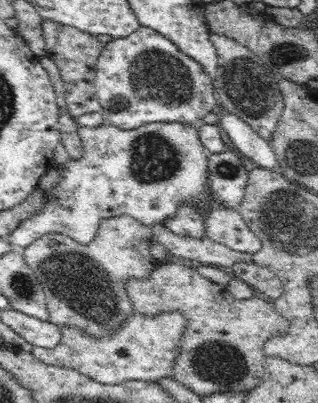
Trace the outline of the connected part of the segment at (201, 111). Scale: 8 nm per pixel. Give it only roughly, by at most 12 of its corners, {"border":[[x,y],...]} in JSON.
{"border":[[144,27],[104,45],[106,124],[199,127],[217,104],[203,65]]}

